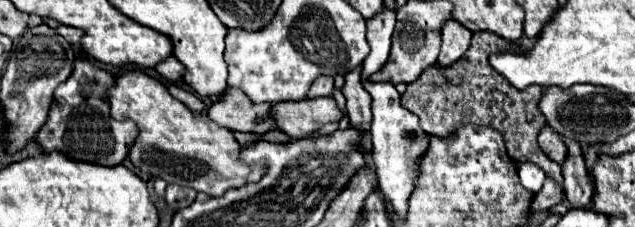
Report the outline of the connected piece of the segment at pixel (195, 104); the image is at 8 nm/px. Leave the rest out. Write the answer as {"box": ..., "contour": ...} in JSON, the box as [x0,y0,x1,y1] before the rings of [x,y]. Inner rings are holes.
{"box":[168,86,204,112],"contour":[[[168,86],[168,92],[174,96],[174,98],[178,98],[180,102],[184,102],[190,110],[194,110],[194,112],[200,112],[200,110],[204,110],[204,104],[202,104],[202,100],[198,98],[198,96],[194,96],[192,92],[186,92],[186,90],[182,90],[182,88],[178,88],[178,86]]]}

